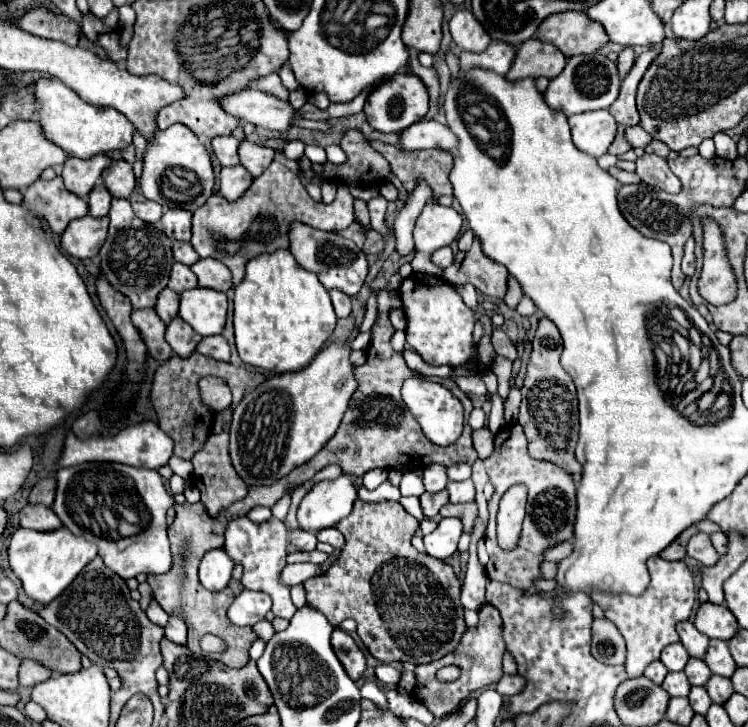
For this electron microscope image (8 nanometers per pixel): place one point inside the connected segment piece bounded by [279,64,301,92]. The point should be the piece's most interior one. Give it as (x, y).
(285, 74)

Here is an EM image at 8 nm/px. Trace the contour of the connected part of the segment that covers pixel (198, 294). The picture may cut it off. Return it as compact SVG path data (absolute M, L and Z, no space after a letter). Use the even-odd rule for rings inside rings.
M207 288L181 294L179 316L201 336L221 334L227 322L227 296Z

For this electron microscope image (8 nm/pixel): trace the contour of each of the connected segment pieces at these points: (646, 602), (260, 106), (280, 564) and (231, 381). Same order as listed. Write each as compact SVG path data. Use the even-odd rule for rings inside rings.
M651 556L647 560L647 568L651 574L651 582L647 590L639 596L615 594L615 592L591 592L591 600L603 608L605 616L619 628L619 632L627 642L625 668L631 678L641 676L651 662L659 660L659 654L665 646L679 642L675 624L689 618L697 598L693 574L685 566L685 562L667 562L659 556Z
M255 88L223 96L219 104L227 114L267 130L287 130L291 118L297 116L291 104L275 100L275 96L263 96L263 92L255 92Z
M239 516L239 518L233 518L233 520L227 522L223 548L225 548L225 552L229 554L229 558L235 564L243 566L243 580L241 580L243 586L249 588L249 590L267 592L273 598L273 614L279 616L279 618L291 620L297 608L291 602L289 586L279 582L279 576L281 576L281 572L283 572L283 568L287 564L285 562L285 558L287 558L285 546L291 544L301 551L309 552L316 549L317 543L315 533L307 533L302 529L289 532L289 530L285 530L285 524L281 520L277 520L277 518L269 518L269 520L261 522L261 524L255 524L247 516Z
M195 352L189 358L173 356L171 360L163 362L159 366L159 370L155 372L155 378L153 378L151 404L153 404L155 412L157 412L159 426L175 442L175 456L185 458L185 460L191 460L203 448L203 444L207 442L207 438L213 432L213 422L215 422L213 416L215 416L215 412L209 406L203 404L201 394L199 394L199 380L205 378L205 376L217 376L231 388L233 406L241 402L241 398L245 396L245 392L249 388L255 388L265 380L263 374L259 374L259 372L251 372L251 370L241 368L241 366L219 362L219 360L207 358L207 356L199 354L199 352Z

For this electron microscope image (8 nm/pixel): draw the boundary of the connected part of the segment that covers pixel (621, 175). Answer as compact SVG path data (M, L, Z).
M609 168L609 174L613 178L617 178L619 184L635 184L635 182L639 182L639 176L635 172L623 172L619 168Z

